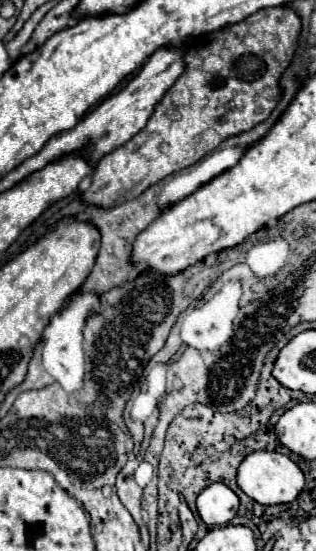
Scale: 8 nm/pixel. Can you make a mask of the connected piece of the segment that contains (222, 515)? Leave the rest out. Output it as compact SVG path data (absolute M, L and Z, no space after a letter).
M211 483L197 497L197 511L207 525L229 523L239 509L239 497L225 483Z

